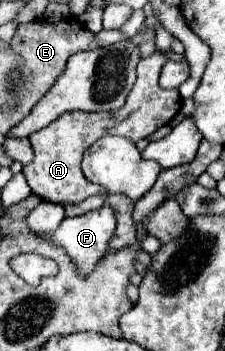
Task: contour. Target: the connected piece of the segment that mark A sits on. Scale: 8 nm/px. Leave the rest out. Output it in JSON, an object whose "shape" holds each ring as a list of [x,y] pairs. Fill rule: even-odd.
{"shape":[[[154,52],[148,58],[142,58],[138,64],[138,78],[134,88],[130,90],[126,104],[118,110],[106,110],[106,112],[64,112],[60,118],[56,118],[52,124],[46,128],[32,133],[30,142],[34,148],[34,160],[24,166],[24,176],[36,196],[42,200],[54,202],[54,204],[76,204],[82,202],[94,194],[106,194],[102,186],[90,184],[82,170],[82,154],[84,150],[94,144],[98,138],[106,134],[116,134],[116,136],[128,136],[132,142],[138,142],[140,138],[146,138],[154,134],[160,126],[168,124],[182,108],[182,98],[177,89],[165,90],[159,85],[159,76],[162,66],[170,58],[168,52]]]}

